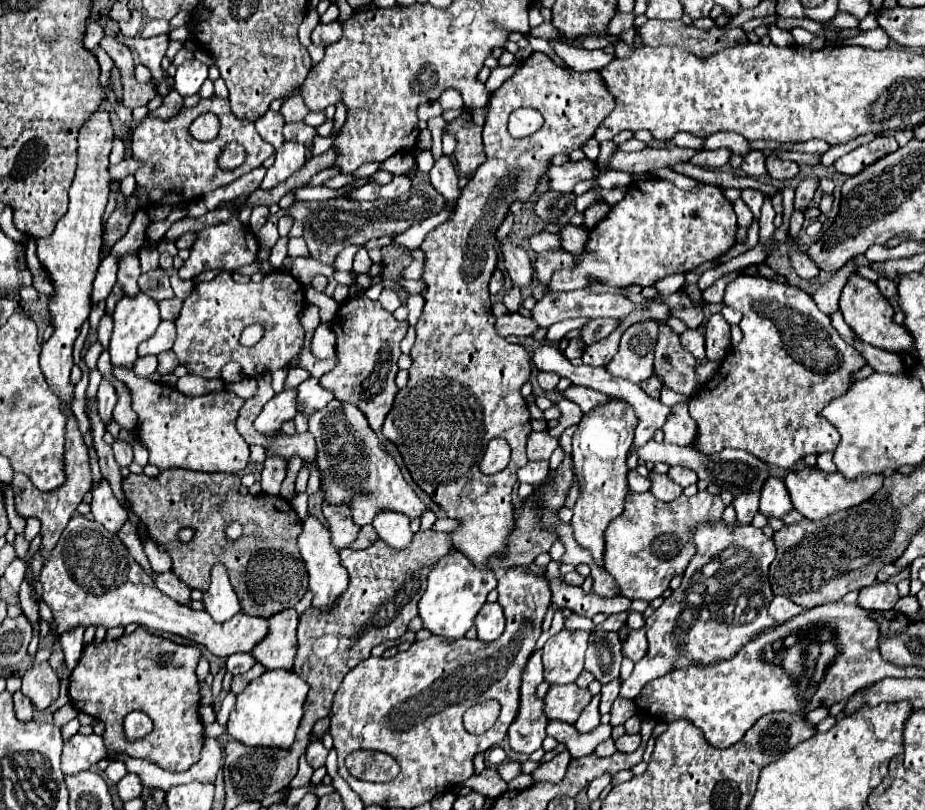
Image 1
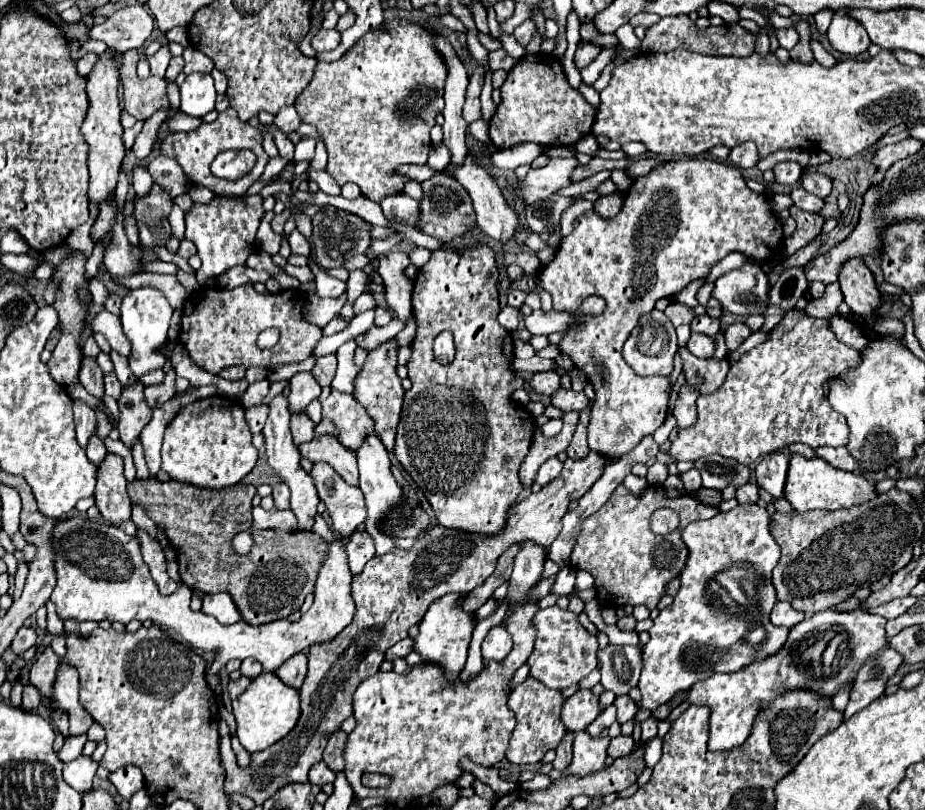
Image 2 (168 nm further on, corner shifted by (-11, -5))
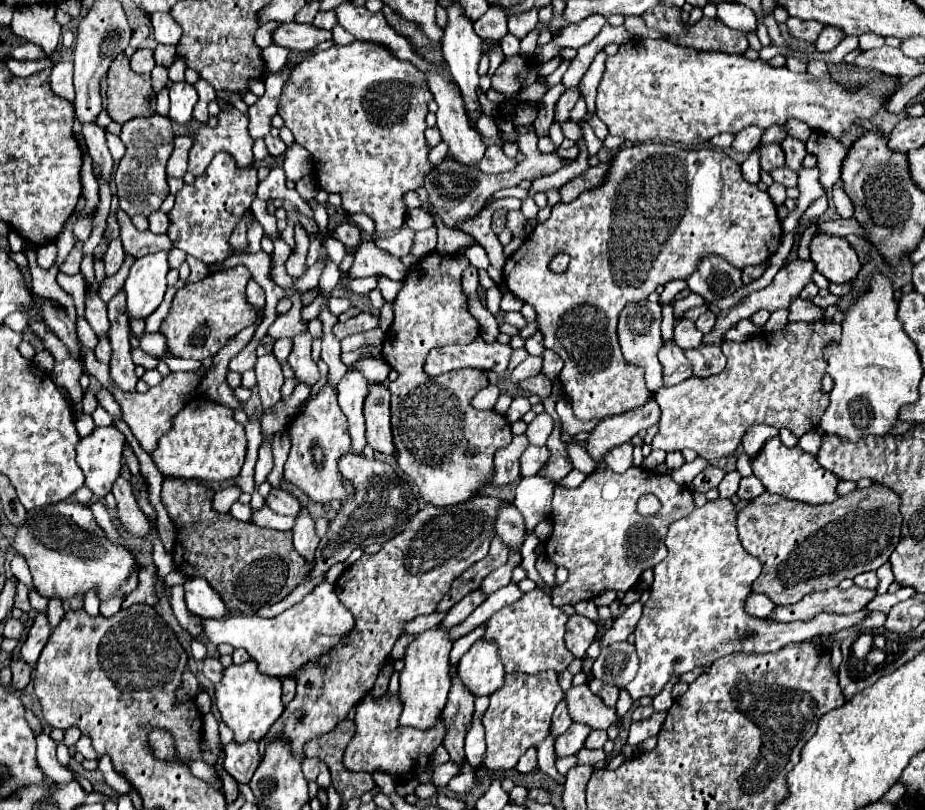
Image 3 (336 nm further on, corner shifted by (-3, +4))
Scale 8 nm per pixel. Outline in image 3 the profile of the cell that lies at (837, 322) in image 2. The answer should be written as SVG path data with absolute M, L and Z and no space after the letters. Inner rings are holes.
M797 298L797 302L793 302L793 306L789 306L789 320L791 322L817 322L817 320L825 320L825 310L815 306L811 300L803 300Z

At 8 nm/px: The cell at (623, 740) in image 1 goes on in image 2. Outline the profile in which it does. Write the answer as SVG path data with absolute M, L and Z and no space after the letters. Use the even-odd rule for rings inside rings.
M619 735L619 737L615 737L615 739L609 741L609 751L607 751L607 755L613 757L613 759L617 759L617 757L629 755L631 749L633 749L633 737Z

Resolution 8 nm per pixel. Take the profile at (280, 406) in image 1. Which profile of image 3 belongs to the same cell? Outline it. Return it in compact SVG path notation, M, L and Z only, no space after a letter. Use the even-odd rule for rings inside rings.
M301 334L301 336L295 336L293 338L295 346L293 346L293 352L289 354L287 362L291 366L291 370L295 372L295 380L297 382L303 382L307 386L313 386L317 380L319 380L319 372L317 372L317 364L311 360L311 334Z

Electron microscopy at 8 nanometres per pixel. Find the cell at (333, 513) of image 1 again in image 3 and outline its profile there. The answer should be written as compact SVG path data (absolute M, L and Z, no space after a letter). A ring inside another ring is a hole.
M323 386L319 390L319 394L307 404L307 408L291 420L289 430L291 430L291 452L285 462L285 480L295 484L297 488L301 488L313 502L319 502L319 504L329 504L331 500L345 502L345 500L353 498L355 486L347 478L343 478L341 472L337 470L337 460L341 458L341 454L353 452L353 450L349 450L349 432L347 432L345 414L341 414L341 408L337 406L337 392L331 386Z

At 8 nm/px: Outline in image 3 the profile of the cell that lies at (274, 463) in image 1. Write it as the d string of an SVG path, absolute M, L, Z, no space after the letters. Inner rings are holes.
M271 488L269 496L265 498L267 506L277 512L277 514L285 514L285 516L297 516L297 510L301 508L299 500L295 496L291 496L287 490L283 488Z

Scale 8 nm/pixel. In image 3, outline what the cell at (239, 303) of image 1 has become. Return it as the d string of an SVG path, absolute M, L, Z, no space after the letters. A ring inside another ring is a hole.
M235 266L179 288L173 298L171 312L159 330L167 338L169 352L177 358L191 360L213 358L217 350L223 348L231 338L235 338L243 328L261 320L265 316L265 310L251 306L245 296L245 286L249 278L251 274L245 266Z

